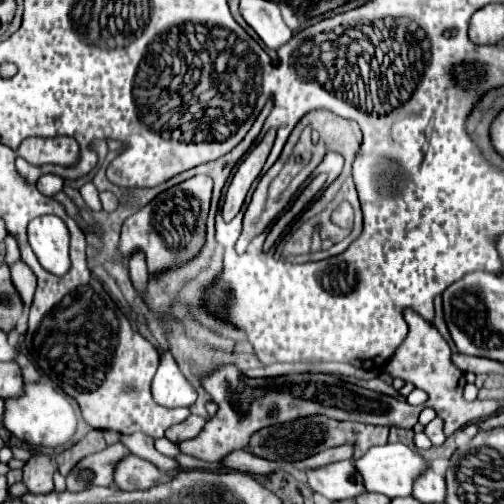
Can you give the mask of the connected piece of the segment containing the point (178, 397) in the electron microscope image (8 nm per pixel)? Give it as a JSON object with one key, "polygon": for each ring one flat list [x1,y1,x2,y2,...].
{"polygon":[[170,351,160,353,160,365,152,381,152,395,158,405,168,409,190,407,198,397,192,383,188,383,188,379,180,373]]}

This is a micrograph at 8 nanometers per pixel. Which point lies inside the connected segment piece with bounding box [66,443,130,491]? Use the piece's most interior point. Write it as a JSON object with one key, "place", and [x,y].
{"place":[97,469]}

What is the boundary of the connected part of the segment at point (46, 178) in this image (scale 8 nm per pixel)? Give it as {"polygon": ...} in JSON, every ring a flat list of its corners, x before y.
{"polygon":[[42,175,40,179,38,179,38,191,40,193,44,193,46,197,52,197,52,195,56,195,60,189,62,189,62,185,64,185,64,181,58,177,58,175]]}

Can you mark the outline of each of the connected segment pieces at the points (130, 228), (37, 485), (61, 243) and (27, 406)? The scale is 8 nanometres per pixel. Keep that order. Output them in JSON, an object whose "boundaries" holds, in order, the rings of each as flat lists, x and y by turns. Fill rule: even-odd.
{"boundaries":[[[196,175,178,187,160,193,154,201,142,207,138,213,128,217,122,225,122,235,118,251,122,257,130,259,134,251,146,255,148,273,158,277,174,267,182,267,192,261,204,247,206,241,206,219,212,199,212,179,206,175]],[[44,453,32,455,24,465,24,485,30,493,50,493,54,489,52,475,56,471,56,465,52,459]],[[42,215,30,221,28,241,46,271,54,275,64,275,68,271,68,227,60,217]],[[26,383,24,393,14,399,4,399,4,427,18,439,30,445,58,447,64,445,76,431,76,415,64,395,60,395,48,383]]]}

